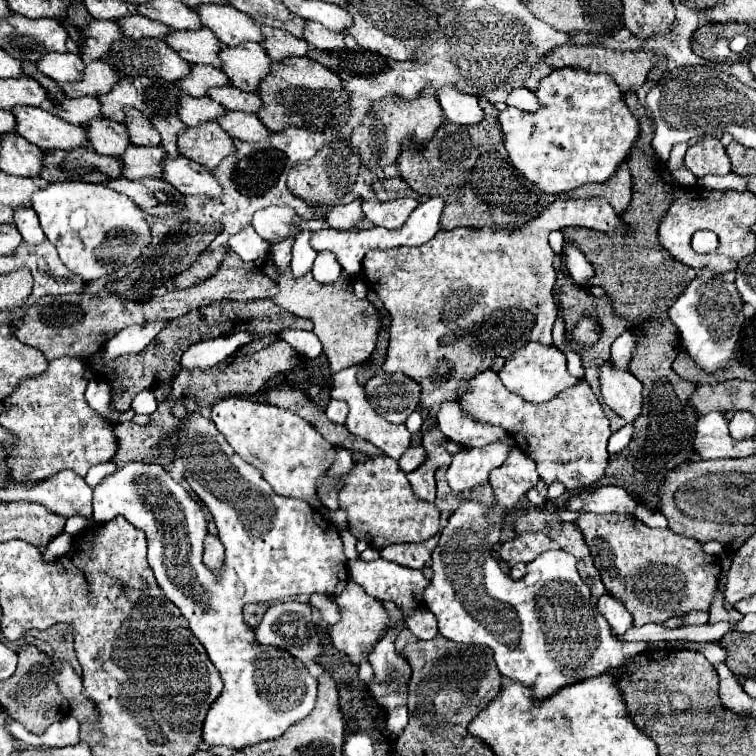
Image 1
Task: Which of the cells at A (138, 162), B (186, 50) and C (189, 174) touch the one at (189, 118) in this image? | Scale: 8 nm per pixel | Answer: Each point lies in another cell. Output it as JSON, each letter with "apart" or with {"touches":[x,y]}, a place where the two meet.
{"A":"apart","B":"apart","C":"apart"}

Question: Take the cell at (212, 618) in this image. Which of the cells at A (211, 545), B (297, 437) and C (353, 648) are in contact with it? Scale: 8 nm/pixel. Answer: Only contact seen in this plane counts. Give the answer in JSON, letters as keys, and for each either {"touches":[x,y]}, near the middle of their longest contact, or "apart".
{"A":{"touches":[223,558]},"B":{"touches":[265,479]},"C":{"touches":[343,589]}}

